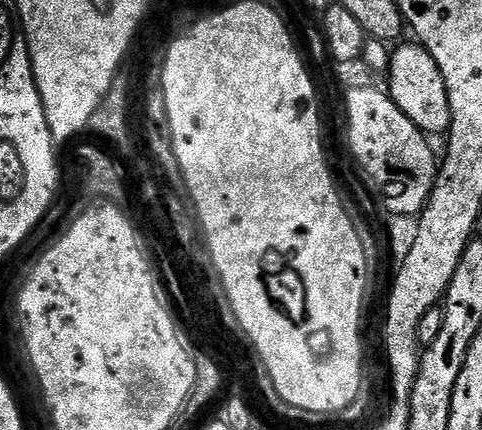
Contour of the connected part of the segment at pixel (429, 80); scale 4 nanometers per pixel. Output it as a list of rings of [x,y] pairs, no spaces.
[[[418,42],[400,43],[391,53],[391,65],[385,77],[386,91],[392,102],[400,108],[428,137],[442,137],[451,129],[451,111],[449,110],[449,94],[445,86],[445,78],[433,62],[433,54]]]

